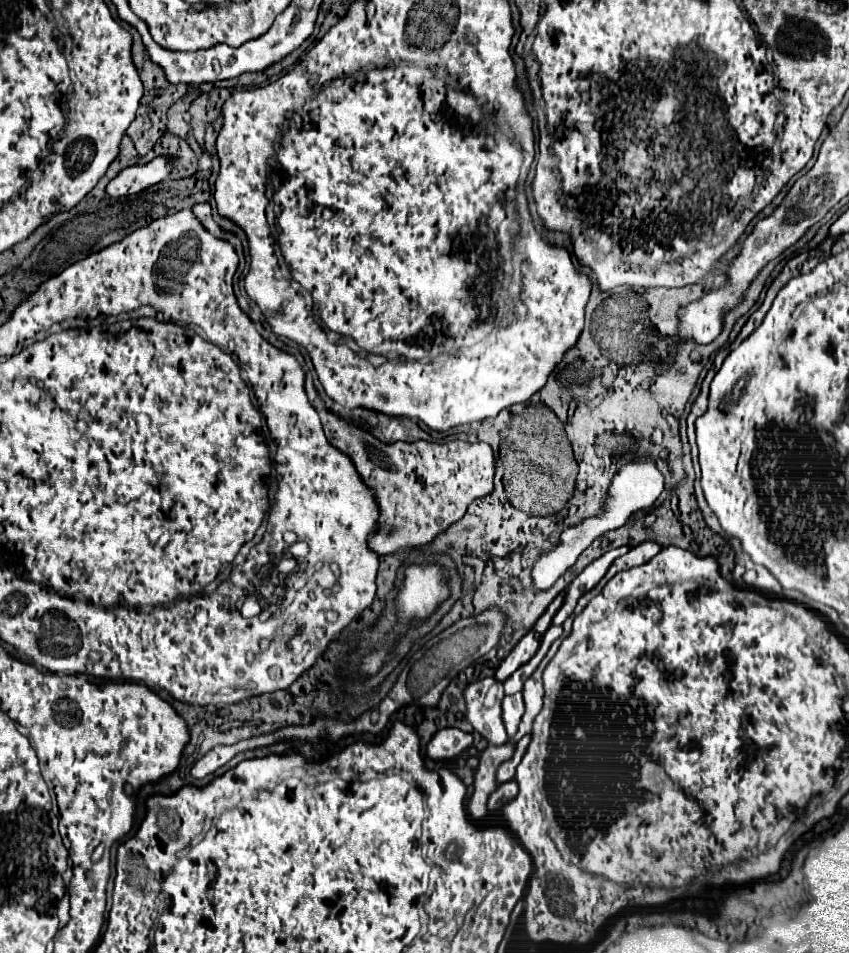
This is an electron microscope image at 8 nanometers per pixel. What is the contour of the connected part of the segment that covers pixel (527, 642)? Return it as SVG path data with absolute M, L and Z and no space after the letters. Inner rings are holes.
M535 630L527 632L517 642L517 646L509 652L509 656L499 664L499 668L495 672L495 678L499 678L499 680L509 678L519 666L523 666L525 662L529 662L535 656L535 652L539 650L539 646L541 646L541 634L535 632Z

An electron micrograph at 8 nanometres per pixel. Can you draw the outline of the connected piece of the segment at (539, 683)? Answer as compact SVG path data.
M557 640L553 644L553 648L547 652L547 656L543 658L543 662L539 664L539 668L533 672L533 676L525 682L523 686L523 698L525 698L525 716L521 718L521 724L519 724L519 732L513 736L513 740L517 742L521 736L529 734L531 732L531 726L533 726L533 720L535 716L541 712L543 708L543 696L545 696L545 688L543 688L543 670L545 666L551 662L551 658L555 656L557 648L559 648L561 640Z

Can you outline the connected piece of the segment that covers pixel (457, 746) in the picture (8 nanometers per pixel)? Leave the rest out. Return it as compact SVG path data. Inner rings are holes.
M441 728L427 746L427 756L433 760L449 760L465 750L473 742L473 736L459 728Z

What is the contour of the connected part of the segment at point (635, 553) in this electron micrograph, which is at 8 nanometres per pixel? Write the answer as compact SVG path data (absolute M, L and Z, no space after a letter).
M641 542L639 546L631 548L625 556L617 558L615 564L619 566L619 570L627 570L627 568L633 568L633 566L649 562L655 554L659 554L659 550L661 550L661 546L655 544L655 542Z

